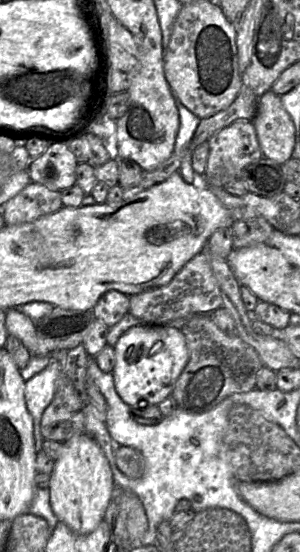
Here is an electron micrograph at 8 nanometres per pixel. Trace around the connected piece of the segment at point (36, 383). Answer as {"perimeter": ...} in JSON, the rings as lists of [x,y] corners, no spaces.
{"perimeter":[[[51,361],[47,367],[25,383],[24,397],[28,411],[33,418],[35,449],[42,451],[44,438],[41,433],[41,419],[46,407],[54,398],[56,382],[61,374],[62,365]]]}

